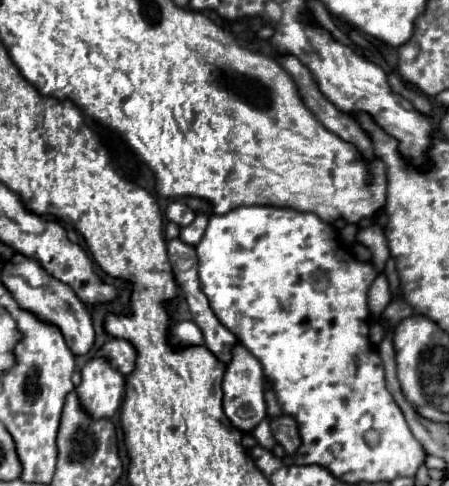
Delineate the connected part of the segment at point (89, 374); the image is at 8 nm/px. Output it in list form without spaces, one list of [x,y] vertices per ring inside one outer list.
[[[89,360],[81,370],[81,384],[75,388],[81,410],[93,420],[113,418],[125,390],[125,376],[109,368],[105,360]]]

